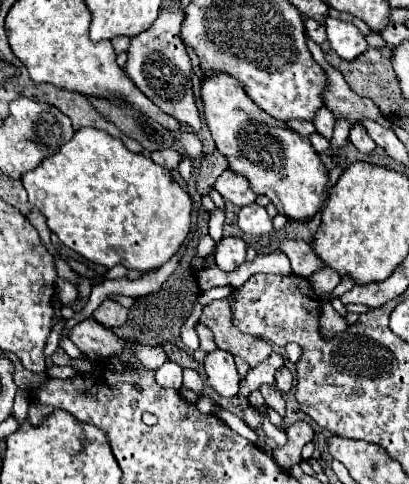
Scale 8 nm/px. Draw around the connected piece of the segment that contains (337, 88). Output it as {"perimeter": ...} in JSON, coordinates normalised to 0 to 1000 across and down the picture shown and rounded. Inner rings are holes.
{"perimeter":[[[748,83],[753,87],[753,99],[768,116],[768,124],[787,136],[787,145],[797,149],[797,161],[802,161],[802,178],[792,186],[792,215],[802,215],[817,231],[822,244],[851,244],[861,256],[875,248],[875,244],[910,244],[919,252],[929,252],[934,260],[949,260],[958,264],[954,248],[944,248],[924,223],[895,207],[895,202],[880,202],[870,190],[856,186],[856,178],[846,174],[841,157],[817,140],[807,136],[797,124],[792,124],[792,107],[782,103],[778,91],[768,91],[768,83]]]}

